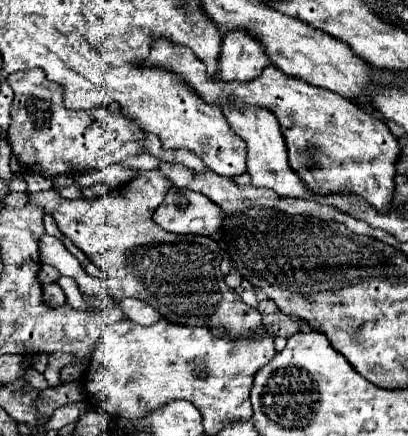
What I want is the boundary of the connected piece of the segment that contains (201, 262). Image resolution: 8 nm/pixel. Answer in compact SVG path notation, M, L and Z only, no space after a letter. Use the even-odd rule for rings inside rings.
M146 171L134 181L111 190L98 199L64 199L54 189L28 193L30 205L40 205L44 213L52 215L58 229L68 237L92 263L96 263L106 273L106 291L114 301L124 297L134 297L152 305L164 319L180 325L190 327L210 327L214 331L230 333L232 337L250 335L250 333L264 333L262 317L254 307L242 303L240 295L232 291L220 273L222 251L212 237L204 235L174 235L164 231L152 221L152 213L162 203L170 181L158 171Z

